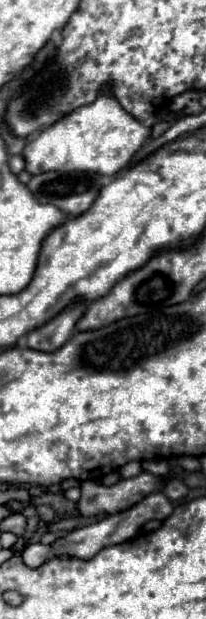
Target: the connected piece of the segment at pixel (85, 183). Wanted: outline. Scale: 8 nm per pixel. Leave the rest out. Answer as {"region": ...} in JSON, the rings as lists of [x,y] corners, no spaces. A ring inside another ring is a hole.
{"region":[[[39,173],[27,183],[39,203],[59,207],[65,215],[81,215],[95,201],[103,187],[103,177],[97,173]]]}

